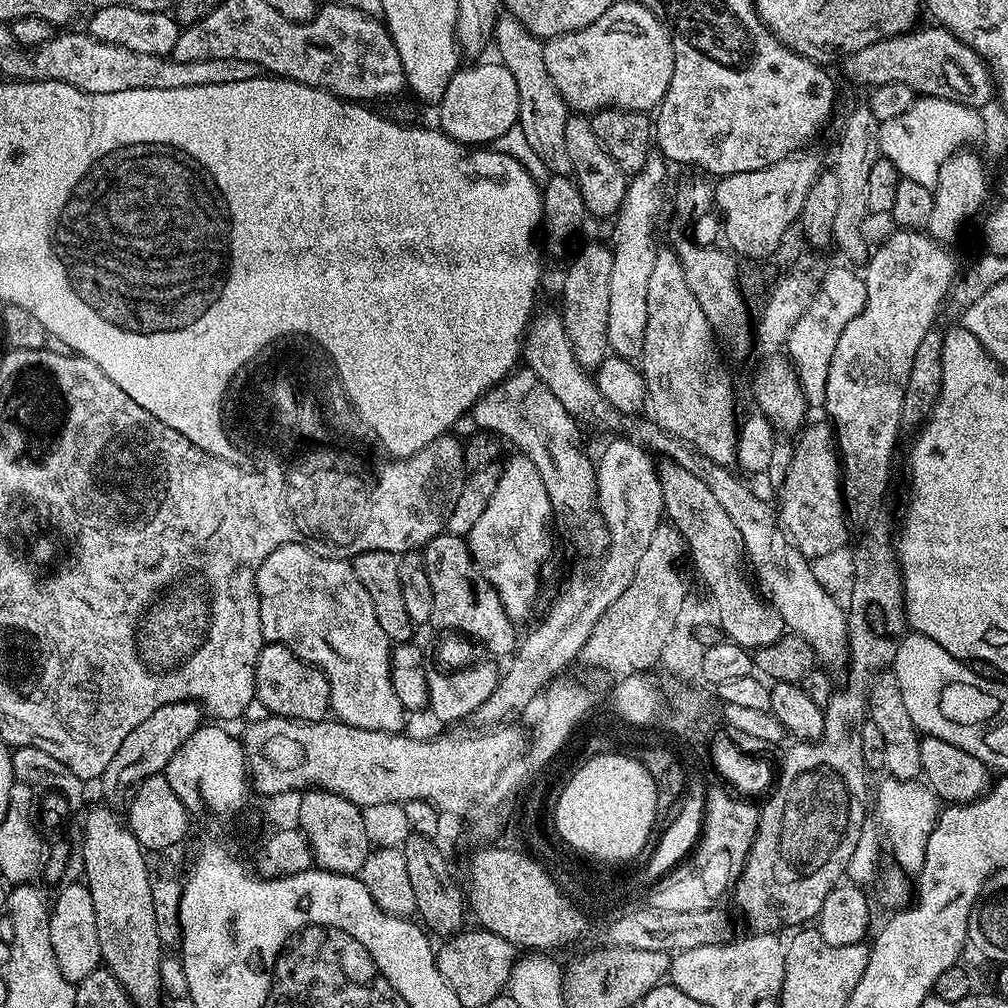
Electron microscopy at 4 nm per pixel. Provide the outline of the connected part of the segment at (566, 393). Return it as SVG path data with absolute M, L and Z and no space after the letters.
M559 311L542 312L533 319L524 333L523 363L534 374L538 374L546 386L550 386L550 394L554 394L554 398L558 398L558 402L562 402L562 406L566 406L568 413L575 416L577 421L593 420L604 428L616 428L621 423L622 416L599 392L589 371L580 365L578 358L574 358L570 338L566 338L563 315Z

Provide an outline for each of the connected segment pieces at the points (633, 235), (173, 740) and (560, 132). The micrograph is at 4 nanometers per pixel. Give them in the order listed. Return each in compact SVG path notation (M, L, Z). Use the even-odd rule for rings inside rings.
M653 154L649 156L646 166L635 173L628 181L624 205L615 217L616 233L610 239L612 261L614 266L610 270L610 322L608 323L608 347L615 355L625 358L636 358L644 351L644 335L646 334L646 290L650 286L650 273L654 271L654 262L658 245L652 237L656 228L656 219L660 216L660 207L664 204L664 179L668 176L669 165L663 156Z
M184 700L180 704L167 704L162 710L154 710L146 722L134 726L126 736L126 742L118 748L118 754L106 766L102 777L102 785L108 792L124 792L135 789L141 780L163 773L164 767L178 754L178 746L190 738L202 726L202 708L197 701ZM128 788L128 789L127 789Z
M501 14L496 18L494 48L495 44L497 50L500 51L499 63L503 64L506 70L510 70L510 74L514 74L514 83L518 85L518 102L520 103L518 126L522 130L522 134L526 134L526 139L530 141L534 154L538 154L538 158L542 158L549 173L557 176L569 175L572 167L570 166L570 154L566 151L566 122L570 115L570 109L564 103L562 94L558 94L558 86L554 86L554 82L550 78L550 70L546 70L545 41L532 34L530 30L526 30L526 26L522 26L522 22L518 22L514 17Z

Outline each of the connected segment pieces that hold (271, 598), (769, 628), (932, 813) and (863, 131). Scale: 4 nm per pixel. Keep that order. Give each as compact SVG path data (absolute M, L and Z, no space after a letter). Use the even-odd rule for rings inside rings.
M305 544L278 546L278 550L274 550L274 554L270 554L270 558L266 558L266 562L262 562L262 566L258 570L256 593L260 599L260 632L264 635L265 641L269 644L285 644L295 656L302 658L307 664L313 664L315 668L322 669L330 682L331 711L334 713L335 719L355 728L365 728L366 730L378 730L393 734L400 734L405 731L406 713L402 702L398 702L398 694L394 694L394 686L392 685L393 645L388 639L386 630L382 630L382 625L379 624L378 617L374 614L374 602L370 602L370 594L366 594L366 586L362 586L362 582L356 577L356 571L349 561L319 556L316 552L310 551Z
M673 460L661 461L657 471L661 482L664 510L667 519L680 532L680 536L683 537L690 556L692 552L692 560L698 576L712 596L710 600L723 635L749 650L755 650L776 643L786 632L784 619L777 608L772 605L771 601L768 601L755 588L753 583L752 585L750 584L748 580L749 573L745 540L742 538L738 526L730 519L730 514L727 514L726 510L723 509L722 502L718 501L718 498L715 497L714 492L710 490L706 482L703 482L696 474L686 470L685 467L682 467L682 465Z
M884 778L880 789L874 792L874 816L880 819L884 832L888 835L888 844L896 855L895 863L905 873L918 874L926 858L926 842L936 825L942 811L941 801L927 783L915 780L893 780Z
M867 106L856 108L844 120L844 129L840 132L840 145L836 148L836 164L834 171L838 174L838 186L842 199L838 202L838 214L834 222L834 234L832 239L835 247L840 247L840 252L845 256L847 263L852 266L863 266L868 263L870 255L870 244L864 237L864 223L870 220L868 203L870 202L870 170L874 170L874 162L881 159L880 154L880 125L882 121L874 118L874 114Z

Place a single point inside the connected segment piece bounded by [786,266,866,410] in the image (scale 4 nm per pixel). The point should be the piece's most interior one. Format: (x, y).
(840, 295)

